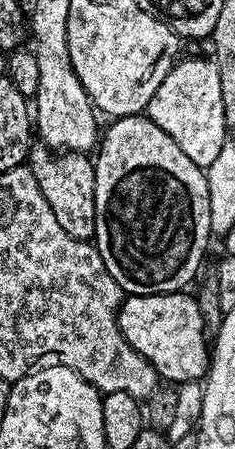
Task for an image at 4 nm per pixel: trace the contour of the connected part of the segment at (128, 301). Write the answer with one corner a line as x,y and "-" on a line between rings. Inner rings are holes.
189,292
127,296
118,308
118,326
127,343
152,363
163,382
201,382
205,378
212,349
200,310

